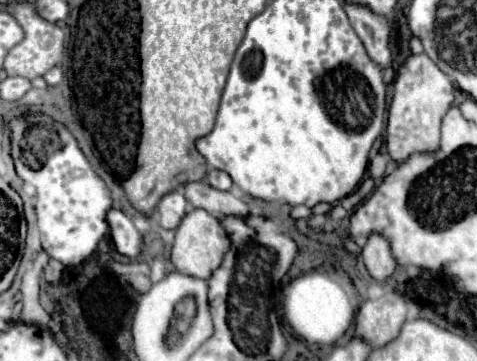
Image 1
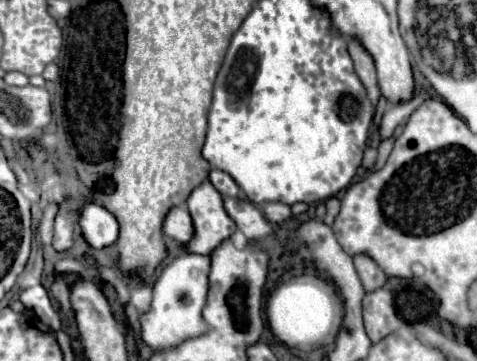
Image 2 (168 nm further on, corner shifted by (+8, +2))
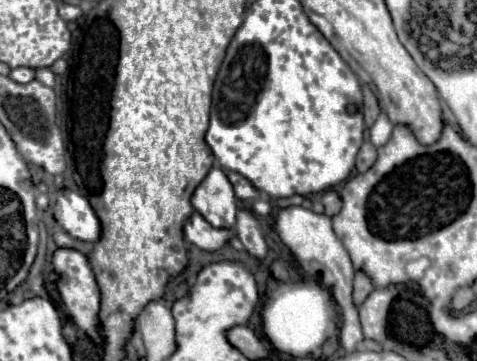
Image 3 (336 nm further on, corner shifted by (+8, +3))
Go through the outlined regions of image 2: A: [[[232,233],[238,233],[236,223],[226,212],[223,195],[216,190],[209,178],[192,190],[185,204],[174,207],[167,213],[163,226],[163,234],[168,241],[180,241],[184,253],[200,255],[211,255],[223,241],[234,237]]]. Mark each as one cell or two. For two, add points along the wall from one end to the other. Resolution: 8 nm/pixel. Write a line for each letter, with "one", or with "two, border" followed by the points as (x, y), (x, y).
A: two, border (185, 203), (193, 222), (194, 231), (193, 235), (181, 246)

